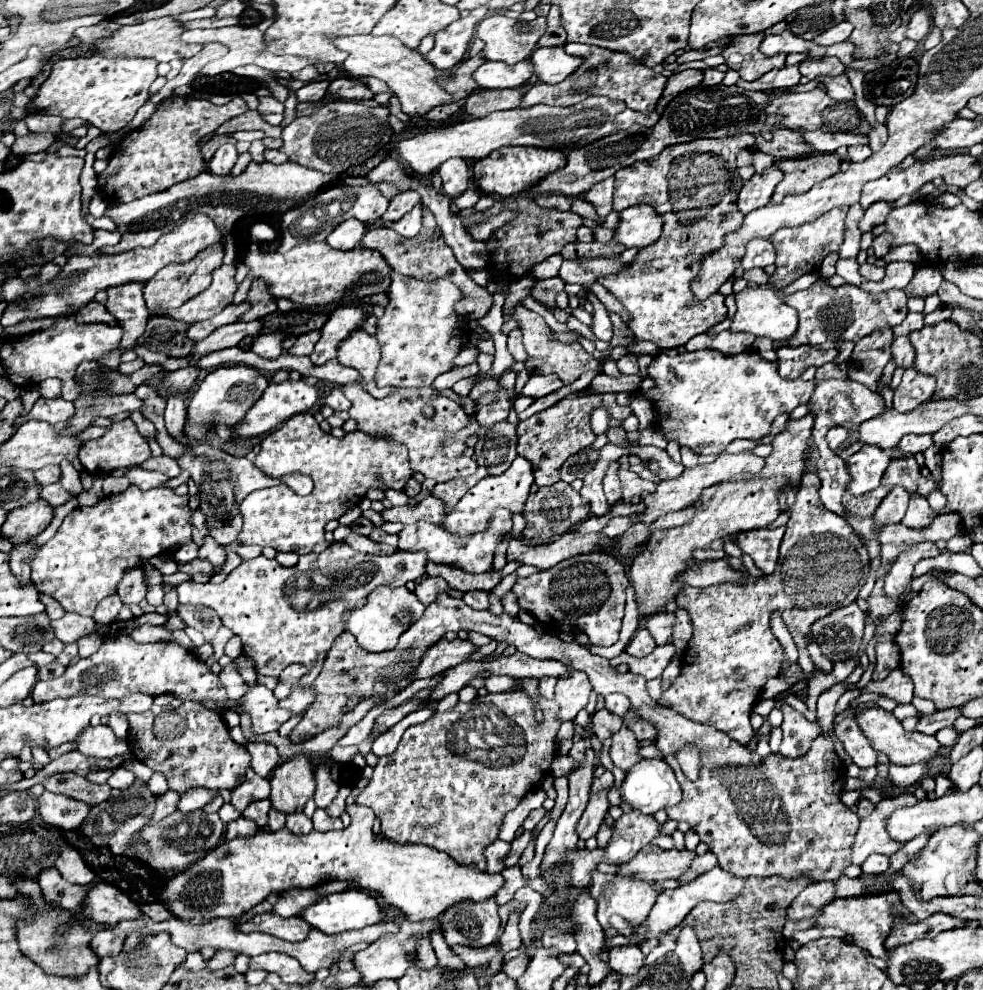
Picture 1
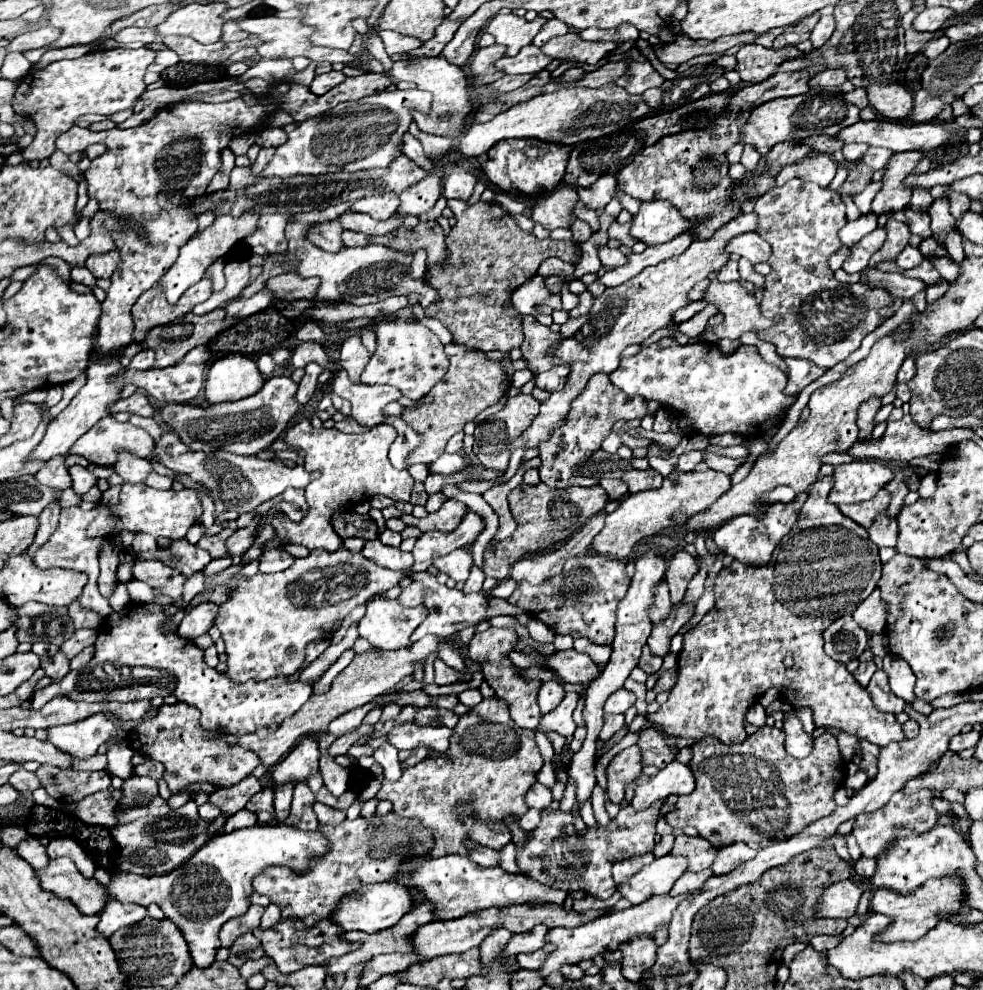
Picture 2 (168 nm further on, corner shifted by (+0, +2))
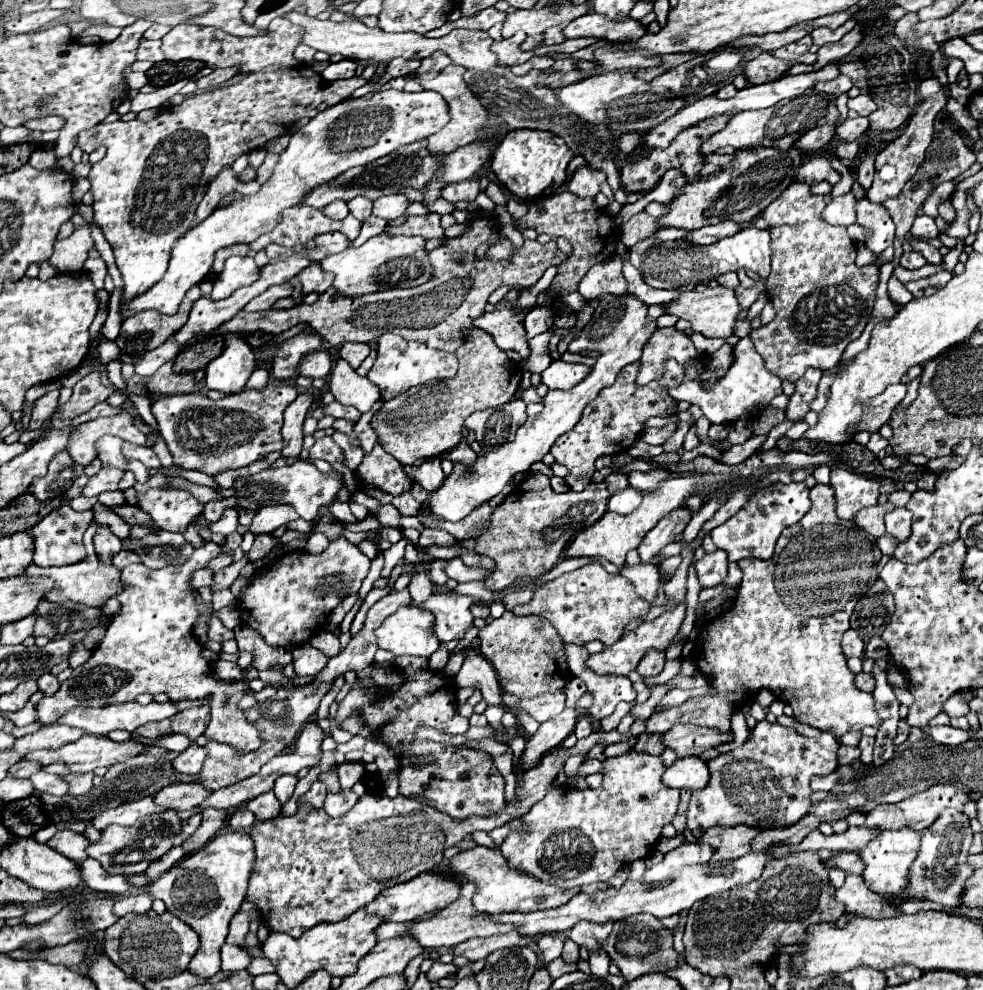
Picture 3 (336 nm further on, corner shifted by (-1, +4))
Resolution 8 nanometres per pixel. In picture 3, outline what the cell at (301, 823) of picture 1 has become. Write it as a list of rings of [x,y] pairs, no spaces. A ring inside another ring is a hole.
[[[315,781],[313,785],[311,785],[311,789],[299,799],[299,803],[311,803],[315,809],[321,809],[323,807],[323,797],[327,795],[327,791],[325,791],[325,785],[321,783],[321,781]]]

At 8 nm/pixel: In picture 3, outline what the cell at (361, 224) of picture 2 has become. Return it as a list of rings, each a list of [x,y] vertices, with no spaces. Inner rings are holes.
[[[333,201],[331,205],[327,205],[327,207],[323,207],[321,209],[327,217],[331,217],[331,219],[343,219],[349,211],[343,207],[343,201]]]

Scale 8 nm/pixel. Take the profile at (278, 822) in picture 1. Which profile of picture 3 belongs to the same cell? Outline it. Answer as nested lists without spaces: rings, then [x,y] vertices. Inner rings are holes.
[[[283,775],[275,781],[275,787],[273,787],[273,793],[275,797],[281,801],[281,803],[287,803],[295,791],[295,785],[297,785],[297,777],[295,775]]]

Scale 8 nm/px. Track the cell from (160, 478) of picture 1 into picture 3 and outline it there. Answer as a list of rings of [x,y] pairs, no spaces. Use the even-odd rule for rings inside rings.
[[[101,437],[99,439],[99,459],[103,467],[117,467],[121,471],[127,471],[129,459],[121,451],[123,439],[119,437]]]

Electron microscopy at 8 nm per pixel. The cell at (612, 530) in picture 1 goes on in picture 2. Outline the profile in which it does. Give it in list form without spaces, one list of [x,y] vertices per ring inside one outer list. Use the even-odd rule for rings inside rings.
[[[706,463],[696,465],[692,471],[672,471],[664,479],[660,489],[650,489],[624,497],[620,507],[614,513],[606,515],[604,529],[594,537],[592,547],[600,555],[626,559],[642,537],[658,535],[670,529],[670,523],[678,523],[678,519],[686,519],[686,515],[704,511],[710,503],[714,503],[714,499],[718,499],[730,487],[730,477],[726,473],[712,471]]]

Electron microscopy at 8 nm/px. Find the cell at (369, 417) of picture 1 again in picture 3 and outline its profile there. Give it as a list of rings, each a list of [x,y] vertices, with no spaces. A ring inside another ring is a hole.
[[[339,359],[331,371],[329,391],[341,405],[353,405],[361,413],[367,413],[381,399],[379,387],[371,385],[367,377],[357,375],[345,359]]]

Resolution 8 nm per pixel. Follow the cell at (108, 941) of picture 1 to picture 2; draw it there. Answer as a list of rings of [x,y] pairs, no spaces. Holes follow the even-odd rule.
[[[110,901],[106,903],[106,907],[100,913],[100,923],[98,923],[98,931],[104,933],[106,937],[110,937],[114,931],[122,929],[122,927],[130,927],[138,921],[142,921],[146,917],[146,907],[140,905],[122,905],[118,901]]]

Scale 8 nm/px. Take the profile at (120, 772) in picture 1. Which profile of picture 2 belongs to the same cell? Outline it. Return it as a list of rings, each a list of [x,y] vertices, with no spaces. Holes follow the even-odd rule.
[[[126,741],[120,743],[112,743],[106,751],[108,755],[108,773],[118,775],[120,779],[130,779],[130,771],[132,771],[132,755],[134,751],[130,749],[130,745]]]

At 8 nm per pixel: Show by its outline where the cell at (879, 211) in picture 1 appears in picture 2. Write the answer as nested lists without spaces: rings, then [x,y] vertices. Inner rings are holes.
[[[898,153],[892,155],[890,161],[884,167],[884,177],[882,177],[882,189],[872,201],[872,213],[882,215],[890,211],[900,211],[906,209],[912,197],[912,187],[904,185],[904,179],[912,173],[912,169],[920,163],[924,155],[914,153]]]

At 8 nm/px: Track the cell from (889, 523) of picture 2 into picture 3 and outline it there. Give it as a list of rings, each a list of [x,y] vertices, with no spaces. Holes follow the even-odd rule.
[[[887,533],[887,535],[883,535],[883,537],[879,537],[875,543],[877,543],[877,547],[881,549],[881,553],[883,553],[883,555],[893,555],[895,547],[899,545],[899,541],[897,541],[895,537],[891,537],[889,533]]]

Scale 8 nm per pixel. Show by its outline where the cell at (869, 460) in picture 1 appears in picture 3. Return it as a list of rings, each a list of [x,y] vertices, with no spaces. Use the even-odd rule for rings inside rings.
[[[835,467],[831,471],[831,485],[835,489],[837,515],[849,521],[859,509],[875,505],[881,495],[879,477],[857,473],[847,467]]]

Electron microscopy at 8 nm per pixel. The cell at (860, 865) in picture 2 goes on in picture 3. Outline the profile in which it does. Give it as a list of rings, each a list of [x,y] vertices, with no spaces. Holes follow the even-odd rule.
[[[837,853],[835,857],[831,857],[829,863],[843,869],[845,873],[855,873],[855,875],[861,875],[863,869],[865,869],[859,853]]]

